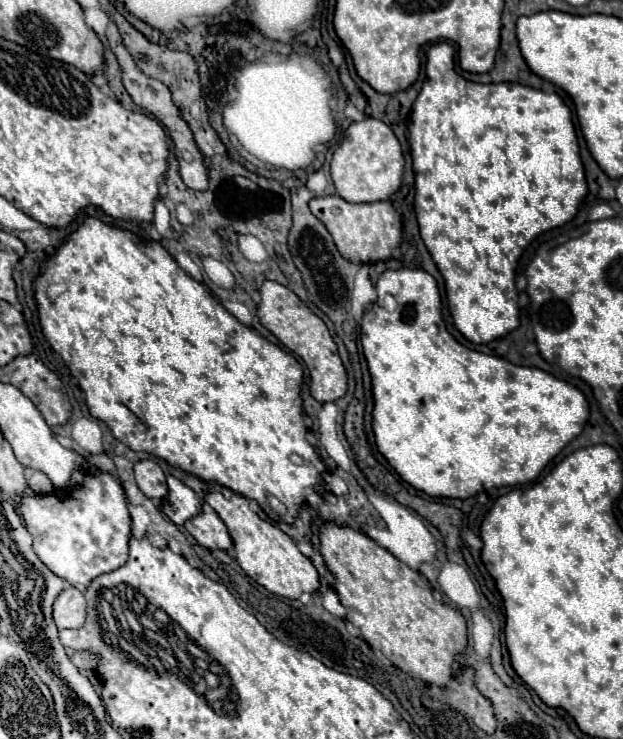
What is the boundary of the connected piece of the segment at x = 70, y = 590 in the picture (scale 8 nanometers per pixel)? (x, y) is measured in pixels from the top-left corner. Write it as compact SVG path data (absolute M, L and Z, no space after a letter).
M66 587L54 601L58 629L78 629L86 621L86 599L78 587Z

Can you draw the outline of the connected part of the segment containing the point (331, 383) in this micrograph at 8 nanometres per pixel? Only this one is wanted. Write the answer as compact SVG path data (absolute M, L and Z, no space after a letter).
M264 281L264 285L260 287L260 305L258 305L258 317L260 323L272 331L292 353L296 353L304 365L310 371L310 391L314 395L316 401L320 403L328 403L328 401L336 401L340 397L344 397L346 389L348 389L348 375L346 369L340 361L336 343L332 341L332 335L326 327L326 323L314 315L308 305L298 299L296 293L292 293L288 287L276 283L276 281Z

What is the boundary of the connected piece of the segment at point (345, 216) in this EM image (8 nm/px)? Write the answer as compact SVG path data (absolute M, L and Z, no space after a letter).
M338 195L314 197L310 201L310 211L326 225L338 251L356 263L374 263L388 259L392 251L402 241L402 221L400 213L394 209L390 201L374 201L374 203L348 203Z

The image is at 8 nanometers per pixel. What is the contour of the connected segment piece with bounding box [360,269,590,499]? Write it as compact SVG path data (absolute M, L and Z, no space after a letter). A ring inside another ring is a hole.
M386 269L376 283L376 291L378 301L360 323L360 341L372 375L372 427L380 453L406 483L432 497L454 499L466 499L492 487L522 485L534 481L556 453L580 435L590 413L586 395L538 367L514 365L458 343L446 329L438 283L430 273L422 269ZM386 295L392 295L398 303L392 313L382 305Z

